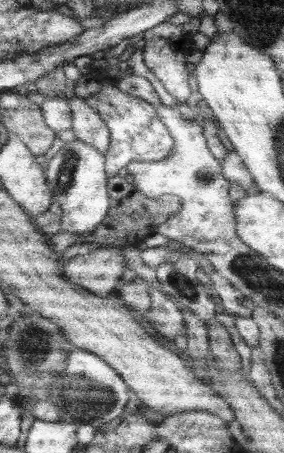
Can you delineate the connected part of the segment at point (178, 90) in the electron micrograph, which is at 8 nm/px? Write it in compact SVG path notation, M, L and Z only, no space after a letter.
M166 21L143 32L143 39L145 40L145 46L142 49L144 62L148 70L154 74L154 78L162 82L168 94L176 98L178 105L191 102L192 92L188 85L190 73L186 69L185 61L186 54L190 53L193 48L191 35L182 31L182 25L174 25Z

